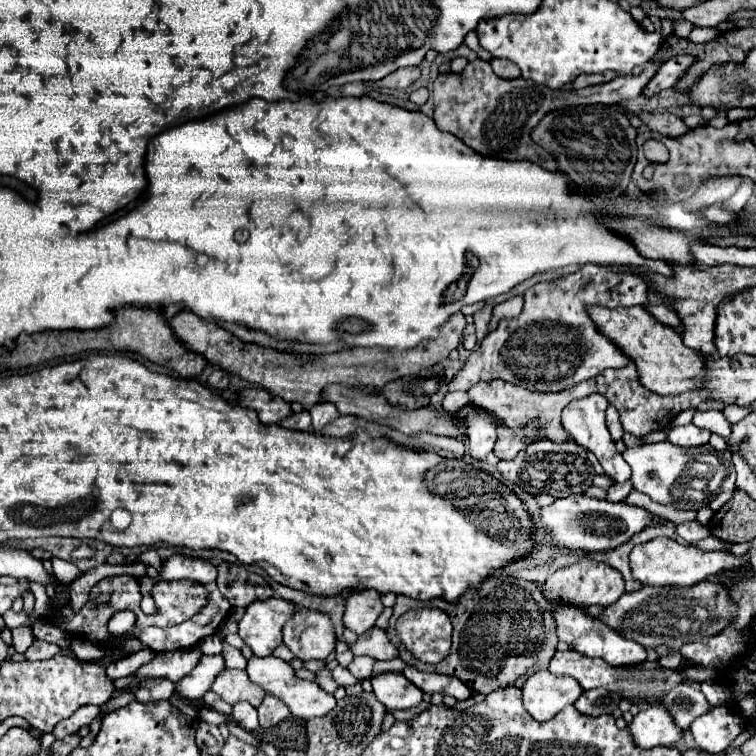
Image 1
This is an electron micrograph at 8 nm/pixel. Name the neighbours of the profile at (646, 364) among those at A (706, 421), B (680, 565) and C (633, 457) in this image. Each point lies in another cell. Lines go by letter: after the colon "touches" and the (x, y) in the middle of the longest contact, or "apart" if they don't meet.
A: apart
B: apart
C: apart

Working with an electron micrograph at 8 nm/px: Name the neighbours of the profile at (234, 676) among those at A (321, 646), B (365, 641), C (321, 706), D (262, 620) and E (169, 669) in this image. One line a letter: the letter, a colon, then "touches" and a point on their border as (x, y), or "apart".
A: apart
B: apart
C: touches (254, 682)
D: apart
E: apart

